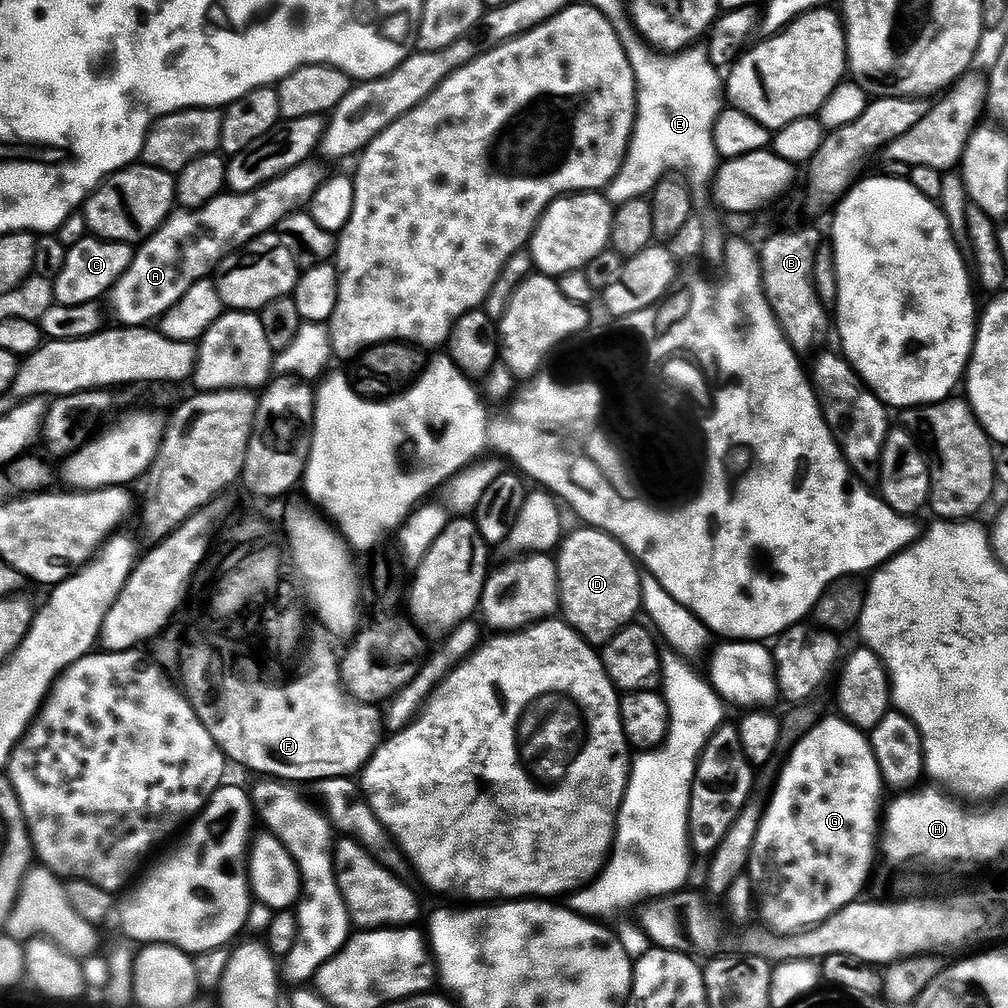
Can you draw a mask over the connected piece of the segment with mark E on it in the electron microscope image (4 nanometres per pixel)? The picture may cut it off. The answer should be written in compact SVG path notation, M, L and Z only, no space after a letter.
M639 42L640 44L631 45L628 48L628 57L632 63L632 69L636 75L636 129L632 131L632 144L628 148L626 158L620 167L620 173L616 175L611 182L609 182L606 195L609 204L619 206L630 202L639 196L647 197L656 191L657 186L660 184L660 179L669 174L675 173L677 170L684 170L680 168L689 168L692 172L697 172L700 176L705 178L711 177L718 167L718 157L716 155L716 147L714 146L714 126L716 120L720 117L722 111L722 103L720 104L720 96L722 100L722 72L721 69L714 67L710 62L707 51L703 47L693 46L686 52L677 54L659 54L653 49L649 48L647 43Z

